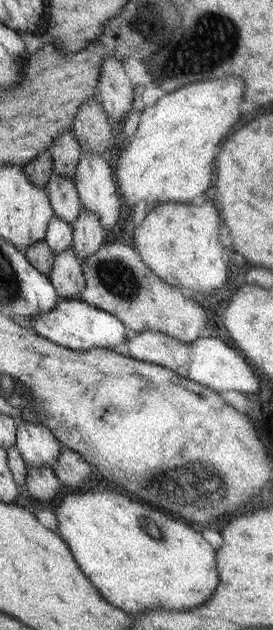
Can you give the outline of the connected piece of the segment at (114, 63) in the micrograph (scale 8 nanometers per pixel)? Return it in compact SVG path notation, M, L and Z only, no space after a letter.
M113 56L105 57L101 63L97 96L111 122L117 122L128 115L133 104L133 88L134 85L125 73L123 59Z

